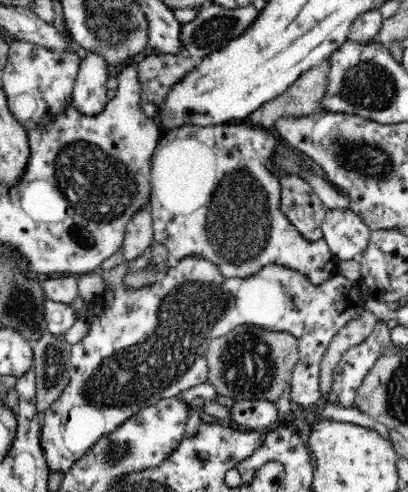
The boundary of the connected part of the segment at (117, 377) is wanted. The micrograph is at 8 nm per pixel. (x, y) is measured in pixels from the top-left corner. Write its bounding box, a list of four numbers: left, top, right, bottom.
[40,255,366,473]

